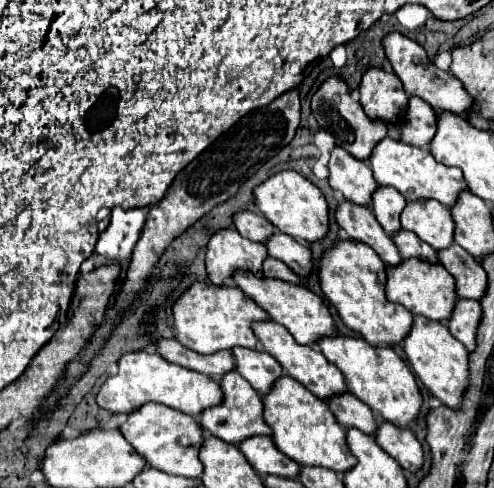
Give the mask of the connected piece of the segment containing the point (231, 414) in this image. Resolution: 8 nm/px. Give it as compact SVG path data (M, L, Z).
M230 371L226 375L222 375L220 389L224 395L222 403L218 403L216 407L204 409L198 415L198 421L204 431L208 431L228 443L234 443L234 445L252 435L270 435L270 427L266 427L266 423L262 419L262 397L246 383L246 379L242 379L236 371Z

